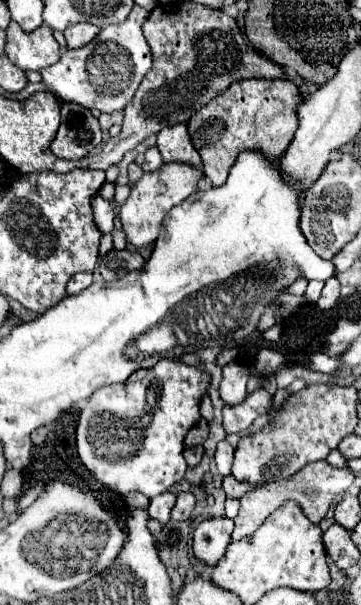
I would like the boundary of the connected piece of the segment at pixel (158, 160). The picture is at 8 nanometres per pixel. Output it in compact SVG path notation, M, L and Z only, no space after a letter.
M155 146L147 148L147 152L145 152L145 162L143 162L143 166L141 166L141 168L143 168L143 172L157 170L161 164L163 164L163 158L161 158L159 150L157 150Z

